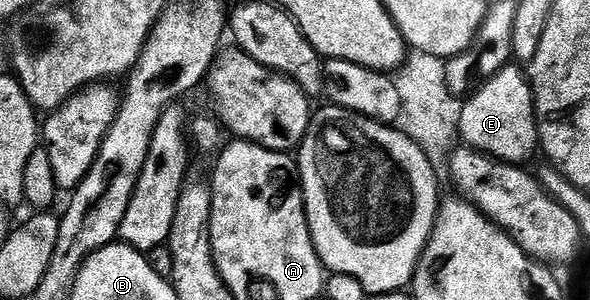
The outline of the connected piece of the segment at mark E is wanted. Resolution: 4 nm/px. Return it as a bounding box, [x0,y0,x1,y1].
[459,64,539,164]

